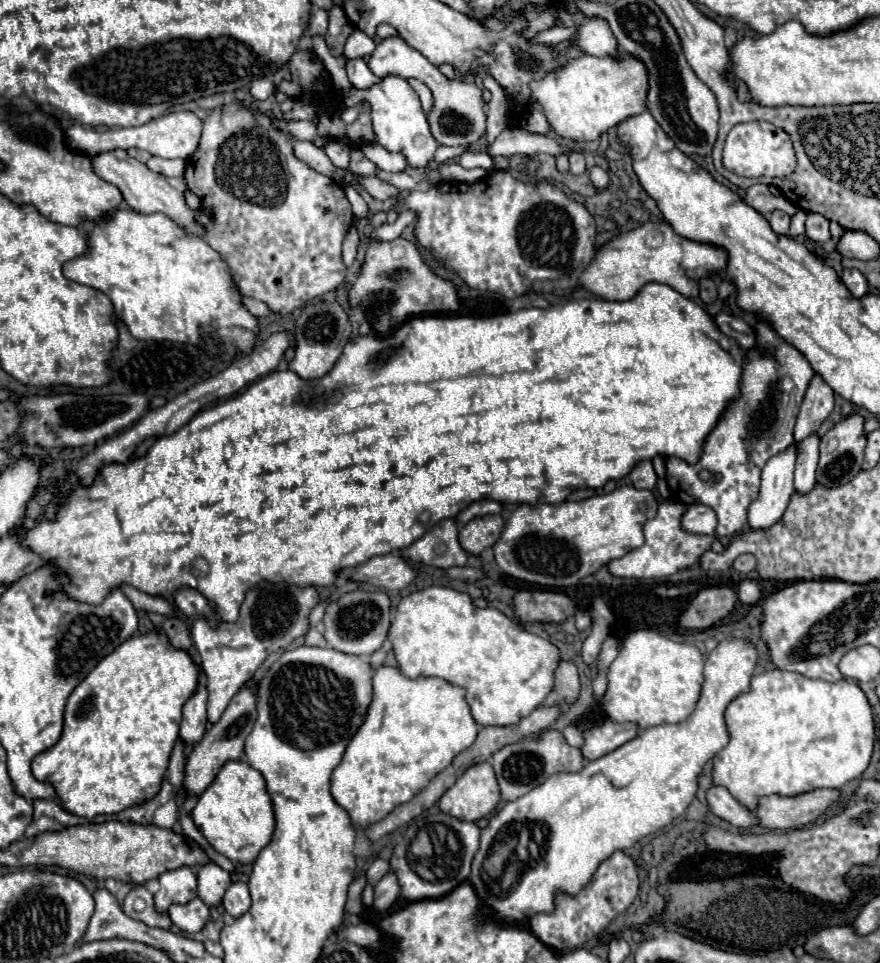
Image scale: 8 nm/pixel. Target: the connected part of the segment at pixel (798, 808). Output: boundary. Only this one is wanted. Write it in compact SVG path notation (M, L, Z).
M816 789L798 797L770 795L760 799L754 809L760 815L760 825L768 829L798 829L814 823L830 807L840 801L842 793L838 789Z

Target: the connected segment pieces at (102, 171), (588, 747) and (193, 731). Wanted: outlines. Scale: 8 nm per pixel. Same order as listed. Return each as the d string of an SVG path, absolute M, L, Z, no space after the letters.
M112 149L112 151L104 151L104 153L96 153L94 157L90 157L92 161L92 169L98 177L102 177L108 183L114 183L122 195L124 201L138 213L164 213L170 219L174 219L180 227L184 227L188 233L194 235L202 235L204 227L198 225L194 221L194 211L188 209L184 205L184 193L186 193L186 183L182 177L164 177L160 173L150 171L144 163L136 161L134 157L130 157L124 149Z
M602 721L594 725L592 729L584 731L584 745L582 745L582 755L584 759L600 759L606 753L614 751L616 747L624 745L628 739L636 735L638 727L634 723L612 723L612 721Z
M200 673L198 691L184 705L184 719L180 723L180 741L184 745L196 745L206 733L206 687L204 673Z

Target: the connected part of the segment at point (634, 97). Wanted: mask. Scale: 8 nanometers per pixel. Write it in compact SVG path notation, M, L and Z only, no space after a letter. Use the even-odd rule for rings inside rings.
M618 51L618 55L592 57L582 55L570 59L560 71L532 83L532 101L538 103L548 117L552 129L572 141L592 141L610 127L620 125L632 115L646 111L648 103L648 69L642 59Z

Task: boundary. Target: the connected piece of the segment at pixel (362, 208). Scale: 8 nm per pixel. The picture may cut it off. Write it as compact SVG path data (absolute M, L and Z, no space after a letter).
M344 187L344 193L346 193L346 197L348 197L348 201L350 201L350 205L352 205L352 211L354 211L354 215L358 215L358 217L366 217L366 211L368 211L368 207L366 207L366 203L364 203L364 199L354 191L354 187Z

